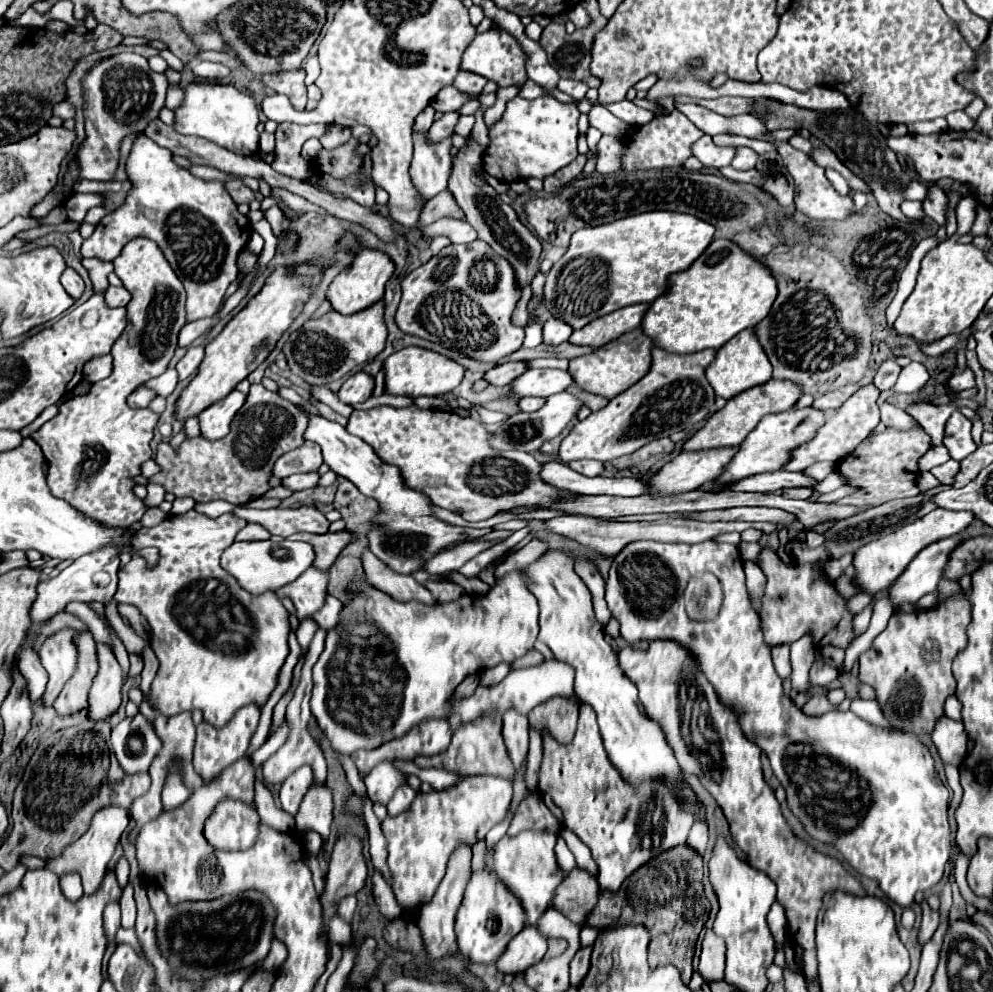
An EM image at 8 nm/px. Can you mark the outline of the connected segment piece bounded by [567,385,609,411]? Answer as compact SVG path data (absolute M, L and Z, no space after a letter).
M571 385L567 391L573 393L573 395L577 395L579 399L583 399L585 405L587 405L591 411L599 411L599 409L603 409L603 407L609 403L609 399L605 399L605 397L597 397L597 395L587 395L587 393L579 391L579 389L575 389L575 385Z

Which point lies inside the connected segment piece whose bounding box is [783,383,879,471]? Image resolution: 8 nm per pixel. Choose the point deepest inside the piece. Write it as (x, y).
(857, 417)

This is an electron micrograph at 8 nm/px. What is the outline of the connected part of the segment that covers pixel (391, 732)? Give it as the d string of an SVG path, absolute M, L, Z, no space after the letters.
M517 571L505 573L505 577L491 587L487 597L471 599L471 595L463 593L455 601L435 605L395 601L391 595L375 589L367 581L349 583L349 593L353 595L353 601L349 601L349 605L343 609L341 623L327 631L325 649L313 667L315 685L311 713L337 753L351 755L359 749L375 749L393 737L401 737L409 731L409 727L417 725L417 721L425 721L429 717L453 717L453 729L457 729L461 723L471 721L487 711L499 709L505 713L505 709L517 709L519 713L527 715L533 707L555 695L573 695L573 667L561 661L545 660L539 667L511 671L493 687L493 693L483 693L483 687L479 687L471 697L461 699L455 705L449 703L455 687L467 675L491 669L499 663L511 663L533 647L537 639L537 599L533 593L529 593L529 589L525 589L521 573Z

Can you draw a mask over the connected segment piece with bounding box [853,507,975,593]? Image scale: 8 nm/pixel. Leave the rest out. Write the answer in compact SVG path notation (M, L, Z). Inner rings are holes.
M935 509L931 513L927 513L925 517L903 525L901 529L897 529L895 533L873 541L871 545L863 545L853 559L853 567L855 567L855 579L859 583L859 587L867 593L877 593L889 585L895 583L895 579L907 569L907 565L913 561L913 557L927 547L929 543L935 543L939 539L951 537L955 533L961 533L963 529L967 529L971 525L971 521L975 519L973 513L969 511L949 511L949 509Z

